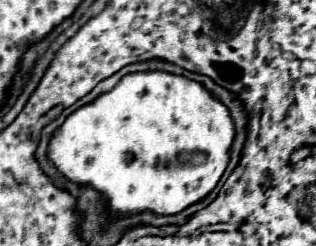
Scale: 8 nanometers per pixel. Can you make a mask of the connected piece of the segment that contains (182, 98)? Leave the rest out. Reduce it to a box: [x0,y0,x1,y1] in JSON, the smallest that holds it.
[48,70,236,216]

